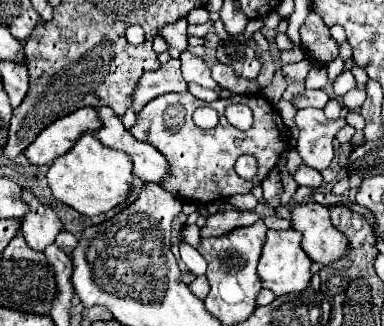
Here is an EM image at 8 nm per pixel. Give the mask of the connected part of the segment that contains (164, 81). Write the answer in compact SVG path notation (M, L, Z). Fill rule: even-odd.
M168 60L158 70L146 72L132 94L132 110L140 112L152 98L168 92L186 92L188 86L180 72L180 60Z

